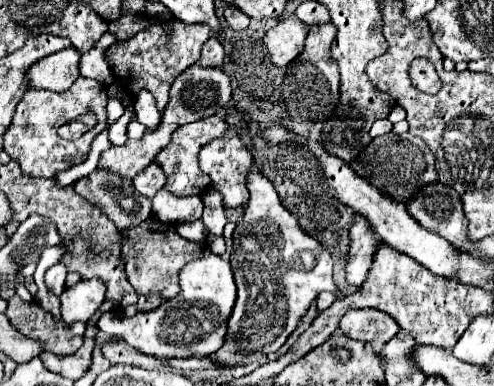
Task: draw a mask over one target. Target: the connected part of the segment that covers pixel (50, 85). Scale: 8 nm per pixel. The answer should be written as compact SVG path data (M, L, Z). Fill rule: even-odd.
M73 46L59 50L55 54L49 54L47 58L41 58L27 70L27 82L29 88L35 90L53 90L61 92L67 90L79 76L77 64L79 64L81 52Z

